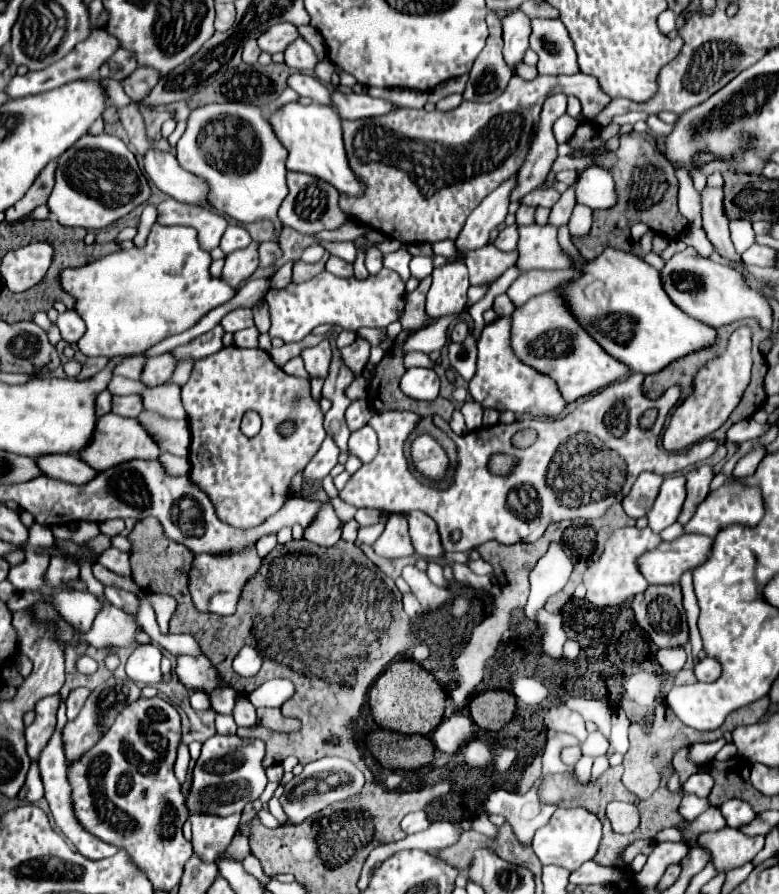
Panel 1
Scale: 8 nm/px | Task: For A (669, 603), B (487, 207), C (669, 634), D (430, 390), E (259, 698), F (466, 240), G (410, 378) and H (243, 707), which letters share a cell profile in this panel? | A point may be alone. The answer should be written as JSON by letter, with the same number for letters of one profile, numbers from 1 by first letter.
{"A":1,"B":2,"C":1,"D":3,"E":4,"F":2,"G":3,"H":5}

